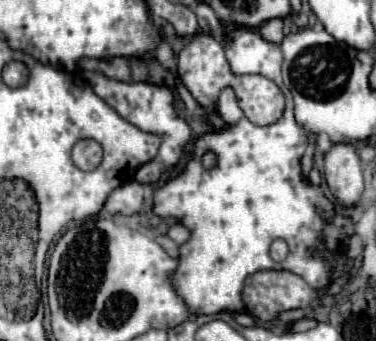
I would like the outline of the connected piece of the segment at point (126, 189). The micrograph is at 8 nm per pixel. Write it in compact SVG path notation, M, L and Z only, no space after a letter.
M136 180L116 188L108 200L106 200L106 206L104 210L108 214L122 214L122 216L132 216L140 210L142 206L142 200L144 200L144 190L142 190L142 184L138 184Z

